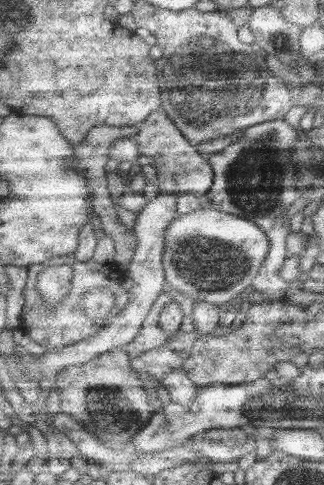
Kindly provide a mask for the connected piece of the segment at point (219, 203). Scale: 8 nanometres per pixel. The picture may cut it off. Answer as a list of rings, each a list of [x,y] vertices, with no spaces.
[[[271,120],[249,128],[237,144],[209,158],[211,168],[215,170],[215,184],[207,196],[201,198],[193,194],[179,196],[179,216],[191,214],[201,208],[213,208],[213,210],[221,210],[227,214],[253,220],[269,234],[271,252],[257,280],[253,282],[255,292],[263,292],[263,296],[267,298],[265,302],[283,302],[285,292],[289,288],[289,282],[283,280],[279,272],[287,260],[287,236],[289,236],[289,224],[285,224],[283,218],[289,206],[297,198],[301,198],[297,186],[299,178],[295,174],[295,166],[289,160],[289,154],[293,154],[295,144],[299,142],[297,130],[299,128],[291,126],[285,120]]]

